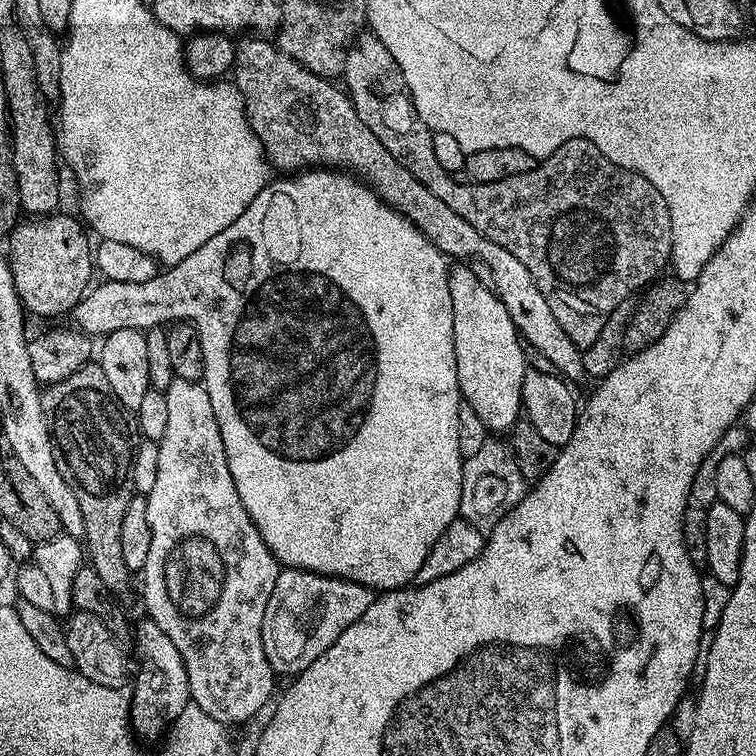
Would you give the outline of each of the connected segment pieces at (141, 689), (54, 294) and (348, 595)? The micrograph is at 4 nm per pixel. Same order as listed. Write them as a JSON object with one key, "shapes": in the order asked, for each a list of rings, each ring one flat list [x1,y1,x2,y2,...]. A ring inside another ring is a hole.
{"shapes":[[[142,619,140,625,135,625,135,665,134,679,130,689,130,723,132,731,141,741,156,740,167,733,178,714,186,710,192,695,190,682,186,678,186,662,182,662,182,654,178,654,178,646,170,642,170,637,152,619]],[[60,215,25,219,12,229,6,240,6,259,12,271,14,286,31,315,33,312,36,316,67,317,84,299,93,283,94,248,91,243,88,245,89,233,75,215]],[[281,567,278,582,274,582,274,594,270,594,262,614,262,650,266,650,272,671,291,678,306,670,322,650,334,646,346,626,354,626,370,610,373,599,373,589,365,584,324,576,321,572]]]}

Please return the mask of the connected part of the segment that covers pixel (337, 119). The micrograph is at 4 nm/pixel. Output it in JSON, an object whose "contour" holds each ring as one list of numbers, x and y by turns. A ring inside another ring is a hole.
{"contour":[[252,34,241,35,239,39,235,41,236,57,232,63,230,76,244,99,244,113,250,122,250,130,254,130,258,142,262,142,264,156,273,169,281,168,284,171,281,173,284,174,295,174,301,170,317,168,347,170,359,178,389,208,401,212,419,232,426,234,426,238,430,238,430,242,434,242,445,257,457,256,460,259,457,261,460,262,480,260,485,263,494,274,496,297,502,302,502,306,506,306,506,314,510,314,520,338,526,339,543,357,550,359,556,367,556,372,565,380,577,382,576,380,585,379,581,349,577,348,575,342,568,337,566,330,562,330,558,318,554,318,554,310,550,310,550,302,546,302,542,290,538,290,538,282,534,282,530,270,526,270,526,266,522,266,522,262,518,262,518,258,514,258,514,254,510,254,506,246,498,246,498,242,474,230,474,226,470,226,470,222,466,222,462,214,454,214,454,210,450,210,446,202,430,194,430,190,426,190,426,186,422,186,422,182,418,182,418,178,414,178,414,174,410,174,410,170,406,170,406,166,402,166,402,162,398,162,398,158,394,158,394,154,390,154,390,150,386,150,382,142,378,142,374,130,370,130,370,126,366,126,366,122,358,118,358,110,354,110,352,100,343,87,335,88,332,85,335,83,331,79,309,72,304,65,290,58,290,54,278,50,278,46,274,46,269,40,257,38]]}

